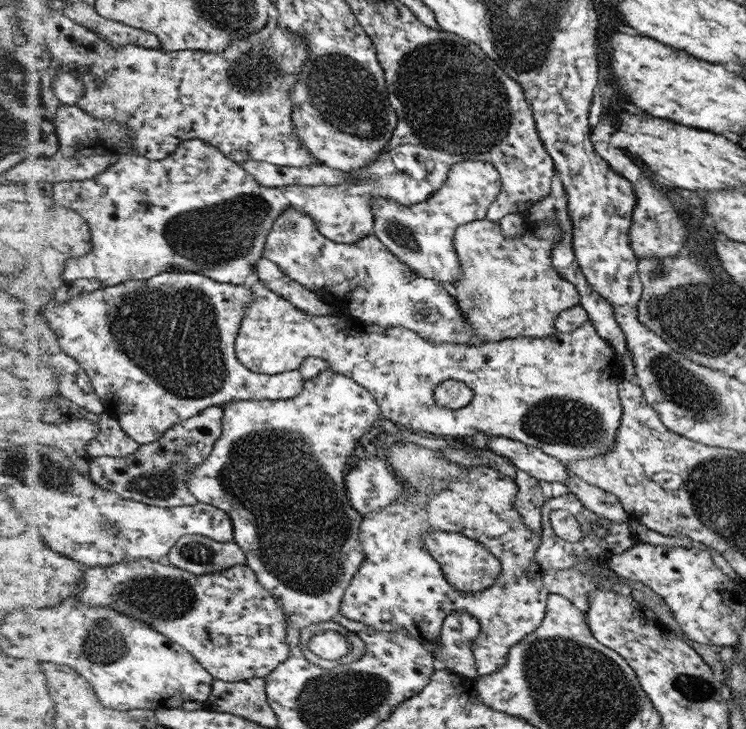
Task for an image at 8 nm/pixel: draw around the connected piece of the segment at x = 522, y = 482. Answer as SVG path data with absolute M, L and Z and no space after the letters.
M519 471L515 483L519 487L515 507L518 509L520 517L523 518L524 526L534 530L541 537L543 531L542 506L553 498L551 482L538 480L525 472Z

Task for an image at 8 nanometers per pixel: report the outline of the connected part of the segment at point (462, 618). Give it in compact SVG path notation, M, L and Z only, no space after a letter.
M454 611L446 616L437 644L437 666L476 680L479 676L471 646L479 631L478 619L469 612Z

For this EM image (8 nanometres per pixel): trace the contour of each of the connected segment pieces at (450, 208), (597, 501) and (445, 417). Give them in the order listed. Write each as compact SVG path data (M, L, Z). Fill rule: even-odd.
M460 162L452 166L446 184L428 201L402 206L399 202L376 197L371 202L371 210L375 211L371 235L381 239L388 250L412 267L417 275L436 279L446 287L454 286L463 276L458 255L454 252L454 231L458 226L486 218L501 188L499 173L490 162Z
M570 473L563 483L568 493L576 495L586 509L596 513L598 519L618 524L628 521L631 517L629 512L623 510L619 499L611 494L611 491L592 486L591 483L584 482L584 479L578 478L574 473Z
M254 277L250 280L252 292L254 292L253 303L248 307L247 316L243 322L243 328L238 336L238 353L239 359L252 370L260 374L278 374L286 373L291 370L300 368L307 358L314 357L325 360L330 370L336 371L338 374L347 375L348 378L355 379L360 386L367 388L378 400L379 406L383 409L384 418L394 421L399 426L405 426L406 430L417 432L419 434L428 434L429 436L437 436L444 438L464 438L466 436L474 436L474 434L488 434L489 436L503 436L510 440L517 440L542 448L550 456L556 457L562 464L568 464L579 458L594 458L602 454L608 454L611 448L616 444L616 437L620 426L620 417L622 416L622 405L618 397L618 383L624 378L623 359L618 358L616 351L603 339L596 334L594 325L591 320L587 320L569 333L556 331L546 338L526 338L518 337L506 339L498 342L484 342L478 346L466 346L461 344L436 344L425 339L423 335L416 334L416 331L408 330L404 327L387 328L358 321L348 316L324 315L312 316L307 312L301 311L293 305L293 302L284 300L274 290L268 288L262 281ZM447 380L459 380L466 382L472 390L474 390L474 400L466 406L466 409L449 409L440 406L435 399L435 389Z

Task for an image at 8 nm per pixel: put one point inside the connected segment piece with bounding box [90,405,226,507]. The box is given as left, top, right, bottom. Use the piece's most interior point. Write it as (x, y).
(157, 474)

